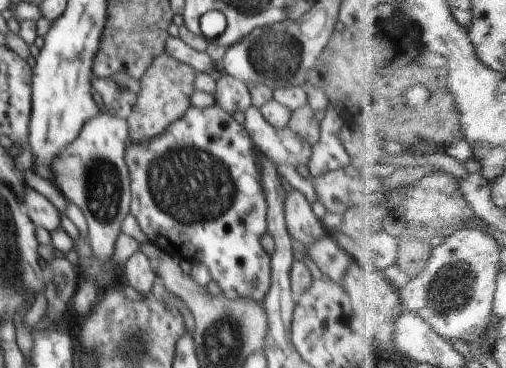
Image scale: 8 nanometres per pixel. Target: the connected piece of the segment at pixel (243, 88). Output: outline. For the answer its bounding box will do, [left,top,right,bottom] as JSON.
[213,74,252,114]

